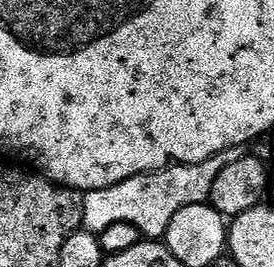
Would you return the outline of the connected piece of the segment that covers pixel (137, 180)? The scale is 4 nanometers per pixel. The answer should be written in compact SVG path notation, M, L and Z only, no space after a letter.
M231 147L228 151L218 153L201 163L181 163L165 167L162 171L152 171L149 175L130 177L118 185L110 185L106 189L94 189L84 195L83 230L93 235L101 235L110 225L125 223L134 225L141 236L152 241L163 240L166 229L170 229L170 217L178 213L178 209L186 209L186 205L207 203L212 197L212 186L218 173L226 169L226 165L238 161L246 154L244 147Z

